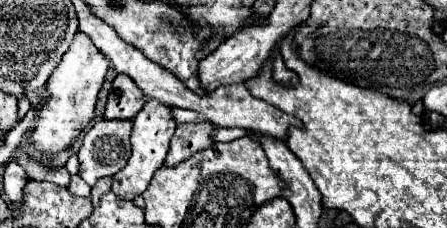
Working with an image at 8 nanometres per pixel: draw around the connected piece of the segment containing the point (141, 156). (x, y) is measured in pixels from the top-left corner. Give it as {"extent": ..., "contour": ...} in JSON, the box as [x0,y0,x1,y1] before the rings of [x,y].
{"extent":[113,99,177,199],"contour":[[[147,99],[145,107],[141,109],[141,113],[135,115],[133,119],[133,133],[131,133],[131,145],[133,145],[133,155],[129,159],[129,163],[113,175],[113,193],[121,199],[135,199],[137,195],[141,195],[147,187],[149,181],[153,177],[153,173],[163,165],[165,157],[167,157],[167,149],[169,149],[169,141],[173,137],[177,123],[171,115],[171,107],[163,105],[157,99]]]}

